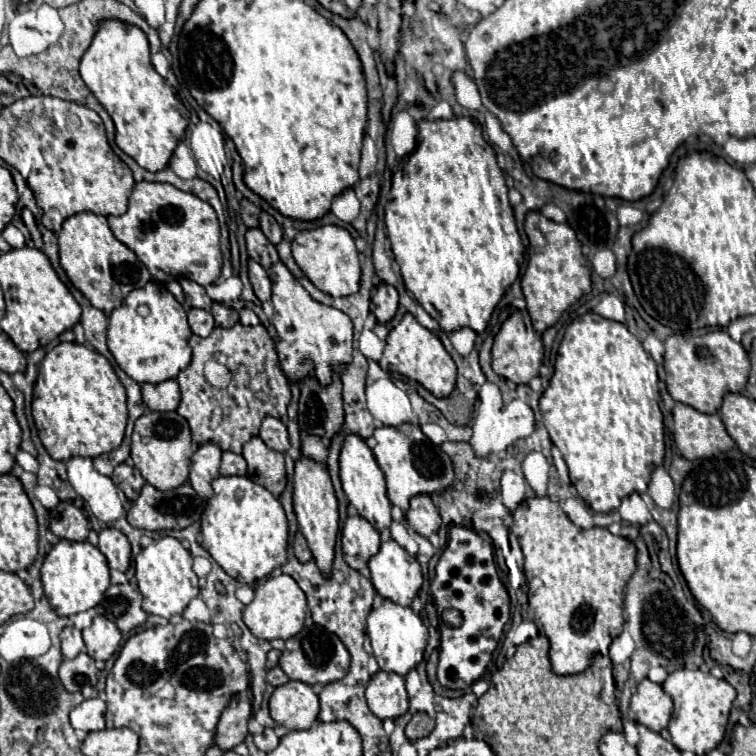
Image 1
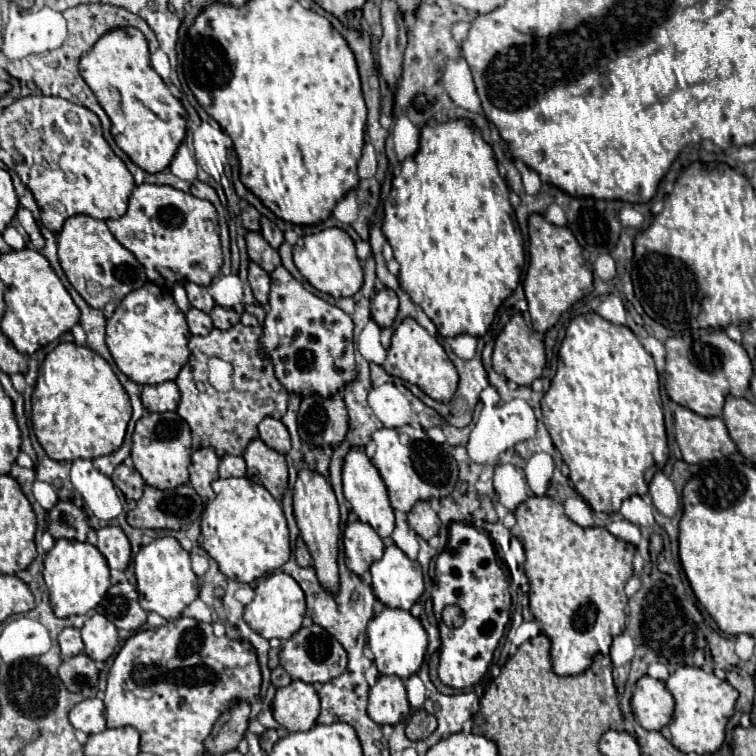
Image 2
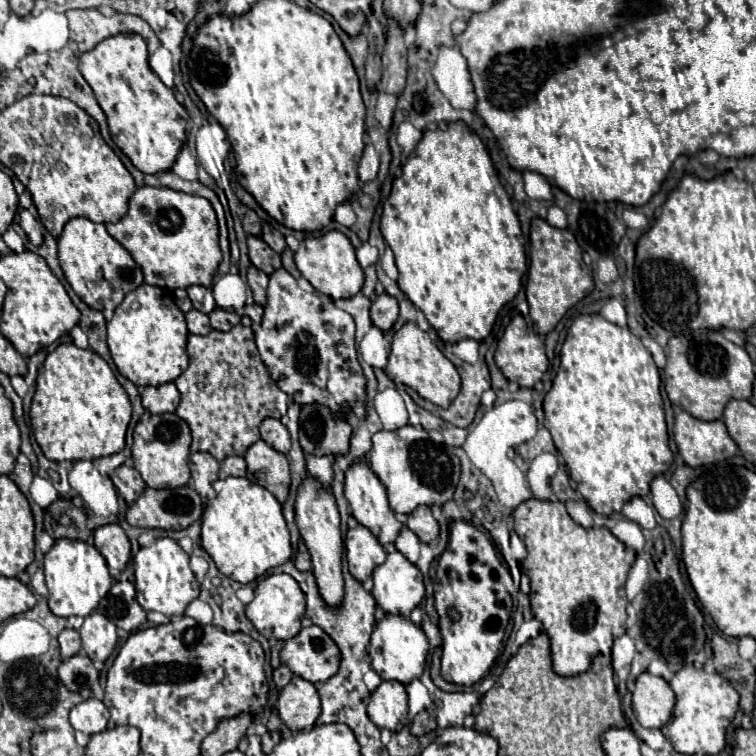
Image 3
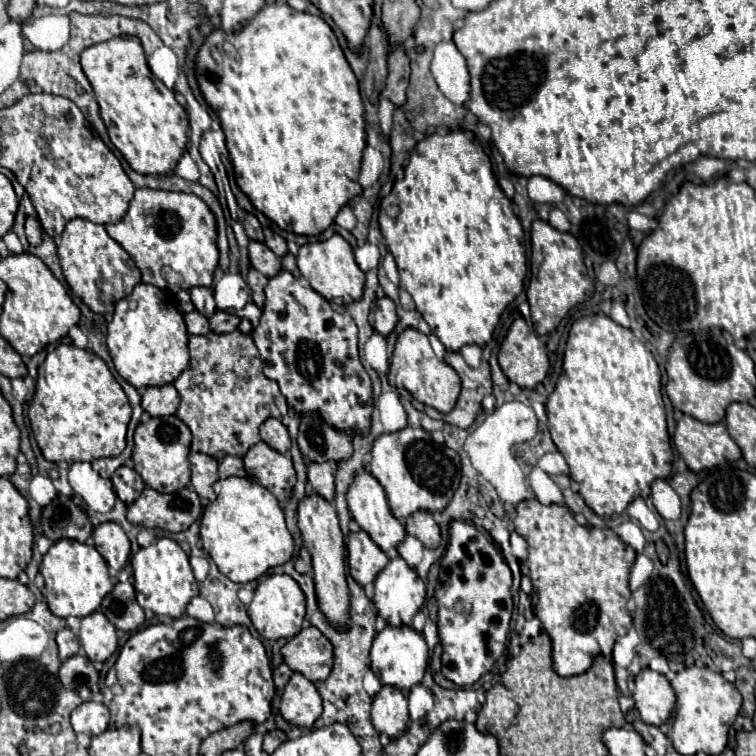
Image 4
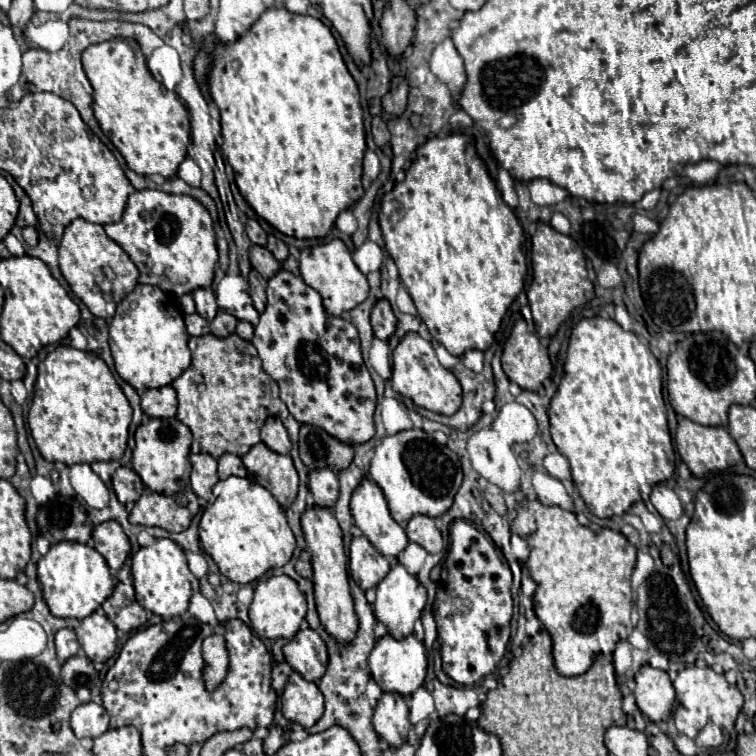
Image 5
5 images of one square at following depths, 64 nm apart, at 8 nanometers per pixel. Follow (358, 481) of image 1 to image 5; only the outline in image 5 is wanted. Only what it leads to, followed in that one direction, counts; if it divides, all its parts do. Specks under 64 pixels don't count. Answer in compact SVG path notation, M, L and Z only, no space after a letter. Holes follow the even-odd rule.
M368 478L352 494L354 524L370 540L370 544L386 558L396 558L406 546L408 536L404 528L390 516L382 490Z

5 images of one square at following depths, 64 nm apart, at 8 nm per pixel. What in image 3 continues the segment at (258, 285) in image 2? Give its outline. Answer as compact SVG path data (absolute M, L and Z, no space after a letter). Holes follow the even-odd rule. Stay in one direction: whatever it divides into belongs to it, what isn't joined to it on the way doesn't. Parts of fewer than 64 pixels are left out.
M250 266L248 268L248 286L254 292L254 302L256 304L266 304L266 286L268 286L268 276L264 272L260 272L258 268Z

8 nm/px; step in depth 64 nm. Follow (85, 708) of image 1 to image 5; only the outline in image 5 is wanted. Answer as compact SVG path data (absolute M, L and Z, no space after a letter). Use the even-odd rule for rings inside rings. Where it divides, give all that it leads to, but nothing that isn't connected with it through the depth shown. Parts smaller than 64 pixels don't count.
M86 702L80 704L74 712L72 712L72 730L78 738L90 736L96 738L100 734L104 734L110 726L110 718L106 714L106 710L96 702Z

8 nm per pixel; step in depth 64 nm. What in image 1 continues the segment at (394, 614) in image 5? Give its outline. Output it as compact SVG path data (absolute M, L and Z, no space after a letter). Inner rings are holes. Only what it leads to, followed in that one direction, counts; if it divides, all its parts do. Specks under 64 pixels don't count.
M394 540L382 542L380 552L370 558L372 584L376 592L400 606L410 606L422 588L422 570L414 556L410 556Z

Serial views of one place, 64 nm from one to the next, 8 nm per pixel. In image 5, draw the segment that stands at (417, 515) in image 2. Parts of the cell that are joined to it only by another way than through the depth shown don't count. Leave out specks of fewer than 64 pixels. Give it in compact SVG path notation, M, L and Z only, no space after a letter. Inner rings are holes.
M414 516L408 526L406 526L406 536L420 544L426 552L430 554L438 554L444 550L444 542L442 542L442 534L440 530L434 526L434 520L428 516Z

